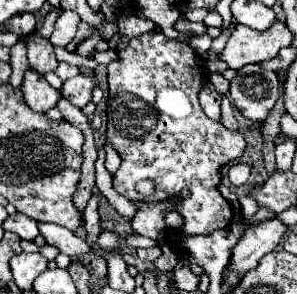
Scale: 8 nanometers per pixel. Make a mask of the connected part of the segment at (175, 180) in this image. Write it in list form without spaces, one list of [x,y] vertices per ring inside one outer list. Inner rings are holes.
[[[142,33],[130,39],[128,47],[118,53],[118,59],[108,63],[108,143],[122,157],[122,165],[114,175],[114,189],[138,201],[164,201],[172,195],[178,195],[182,189],[189,189],[190,195],[180,199],[178,213],[183,218],[183,224],[176,230],[176,235],[208,235],[216,229],[228,227],[232,221],[232,207],[220,195],[220,167],[228,161],[234,161],[242,155],[246,141],[242,133],[226,129],[222,123],[212,121],[204,115],[198,93],[208,81],[204,59],[186,43],[172,41],[164,33]],[[150,179],[156,185],[154,195],[140,195],[136,191],[138,181]]]

